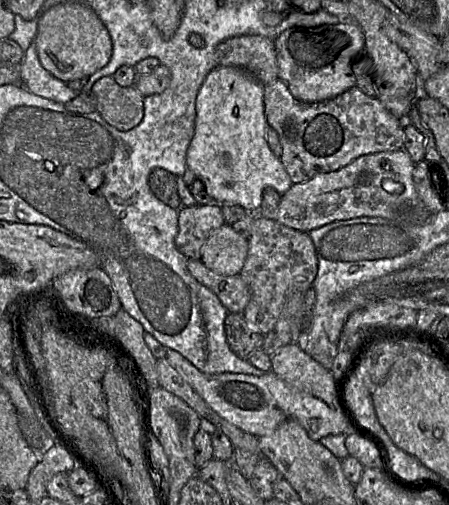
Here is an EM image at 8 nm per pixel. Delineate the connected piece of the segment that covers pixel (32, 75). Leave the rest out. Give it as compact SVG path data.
M35 40L25 52L20 65L21 85L31 93L48 100L65 104L80 92L55 78L40 62Z

